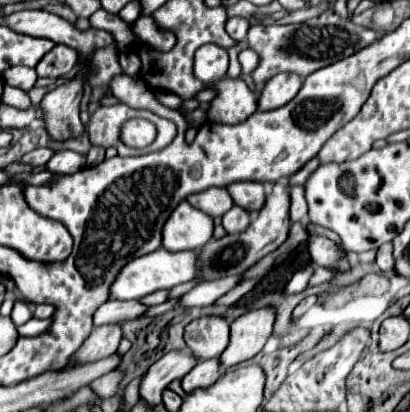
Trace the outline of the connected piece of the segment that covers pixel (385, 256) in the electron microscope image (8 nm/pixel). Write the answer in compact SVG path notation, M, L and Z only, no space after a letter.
M391 242L382 244L378 248L378 256L376 256L376 266L380 270L394 270L394 256L392 256L393 245Z

